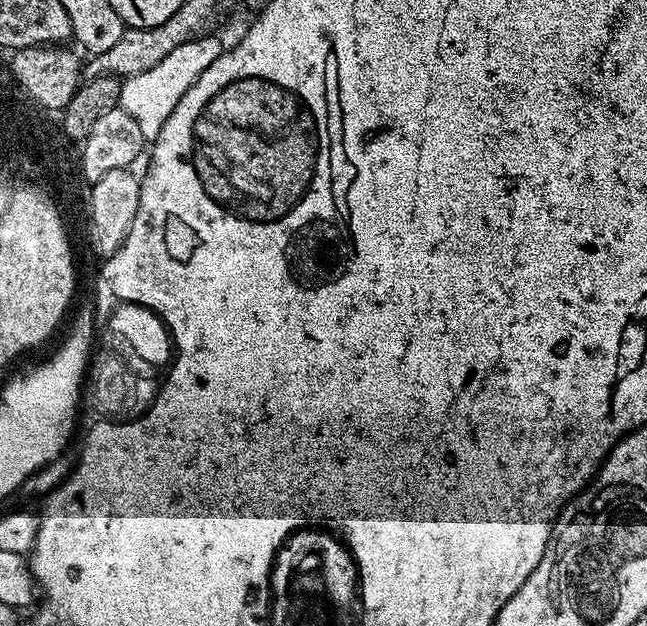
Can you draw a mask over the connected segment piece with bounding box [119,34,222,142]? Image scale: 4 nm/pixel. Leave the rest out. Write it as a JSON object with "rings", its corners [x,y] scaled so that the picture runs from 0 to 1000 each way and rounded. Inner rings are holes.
{"rings":[[[320,54],[309,62],[275,73],[236,110],[226,112],[224,117],[212,121],[196,123],[187,133],[184,171],[192,173],[195,182],[201,182],[201,188],[207,188],[207,195],[213,195],[224,225],[240,224],[241,216],[250,208],[257,188],[263,188],[269,169],[275,169],[281,150],[287,150],[287,144],[294,144],[294,137],[300,137],[300,131],[312,118],[312,112],[318,112],[318,105],[329,102],[340,91],[342,81],[343,72],[334,54]]]}

